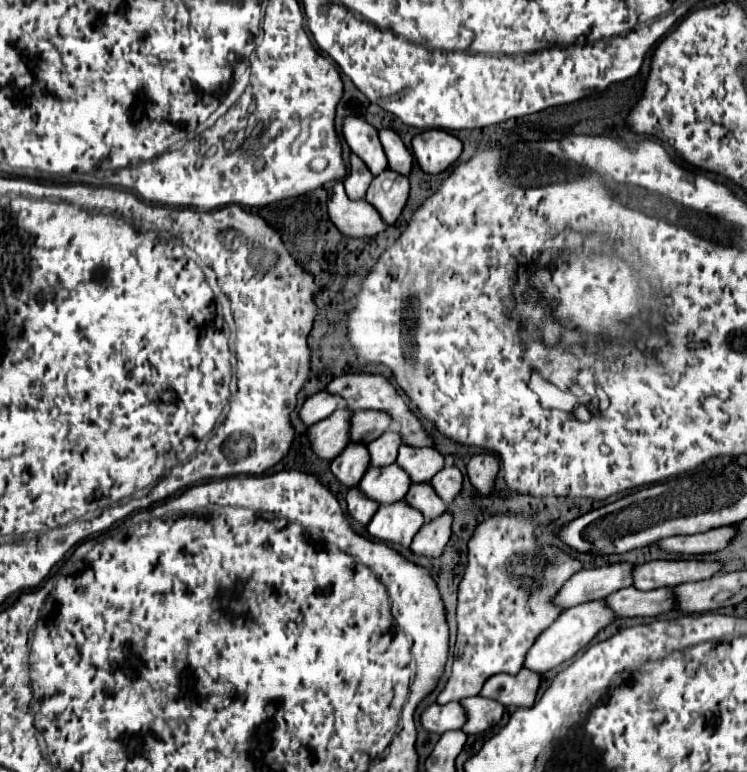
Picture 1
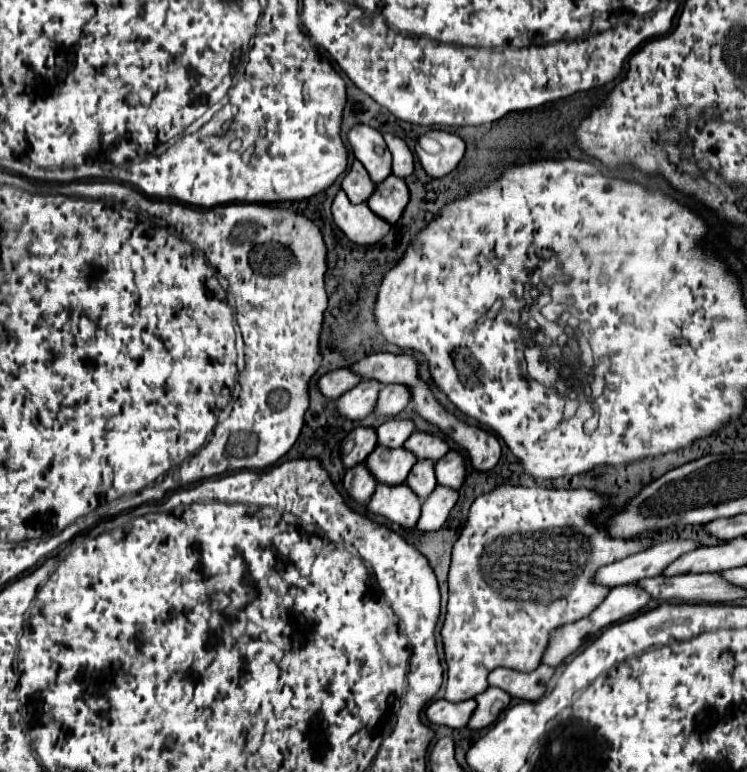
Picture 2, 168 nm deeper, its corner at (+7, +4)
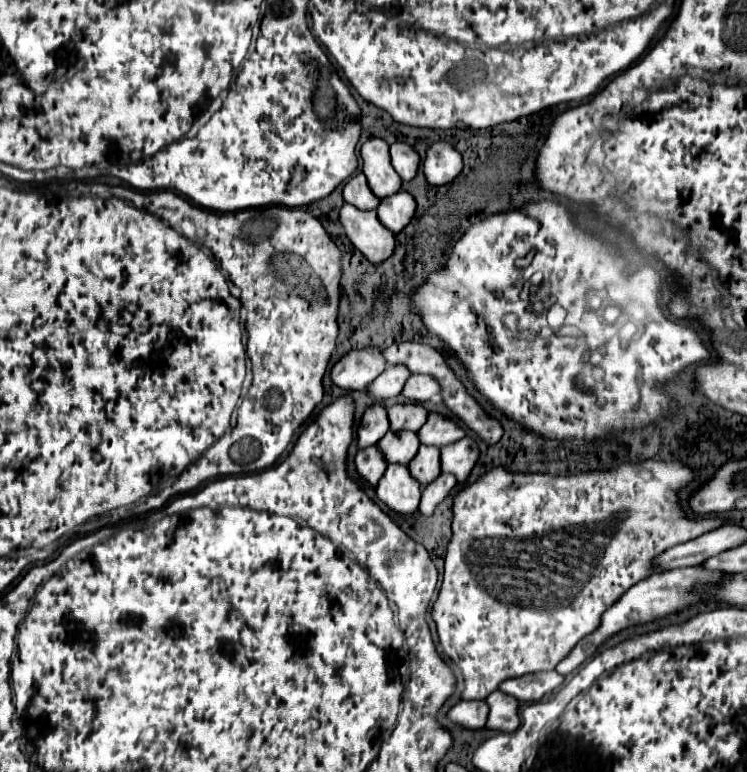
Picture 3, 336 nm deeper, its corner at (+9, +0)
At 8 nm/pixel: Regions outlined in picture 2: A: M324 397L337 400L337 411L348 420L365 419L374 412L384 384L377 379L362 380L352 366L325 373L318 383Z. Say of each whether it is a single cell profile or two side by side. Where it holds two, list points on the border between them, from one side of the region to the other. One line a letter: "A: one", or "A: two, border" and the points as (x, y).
A: two, border (362, 380), (344, 392), (337, 400)

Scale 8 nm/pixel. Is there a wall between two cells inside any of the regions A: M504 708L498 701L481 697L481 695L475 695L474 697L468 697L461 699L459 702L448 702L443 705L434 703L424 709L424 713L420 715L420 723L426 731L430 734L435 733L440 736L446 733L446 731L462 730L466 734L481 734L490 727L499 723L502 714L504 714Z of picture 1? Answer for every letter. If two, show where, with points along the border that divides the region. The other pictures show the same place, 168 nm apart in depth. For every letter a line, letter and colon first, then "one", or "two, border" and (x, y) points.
A: two, border (459, 701), (462, 712), (465, 715), (461, 729)

